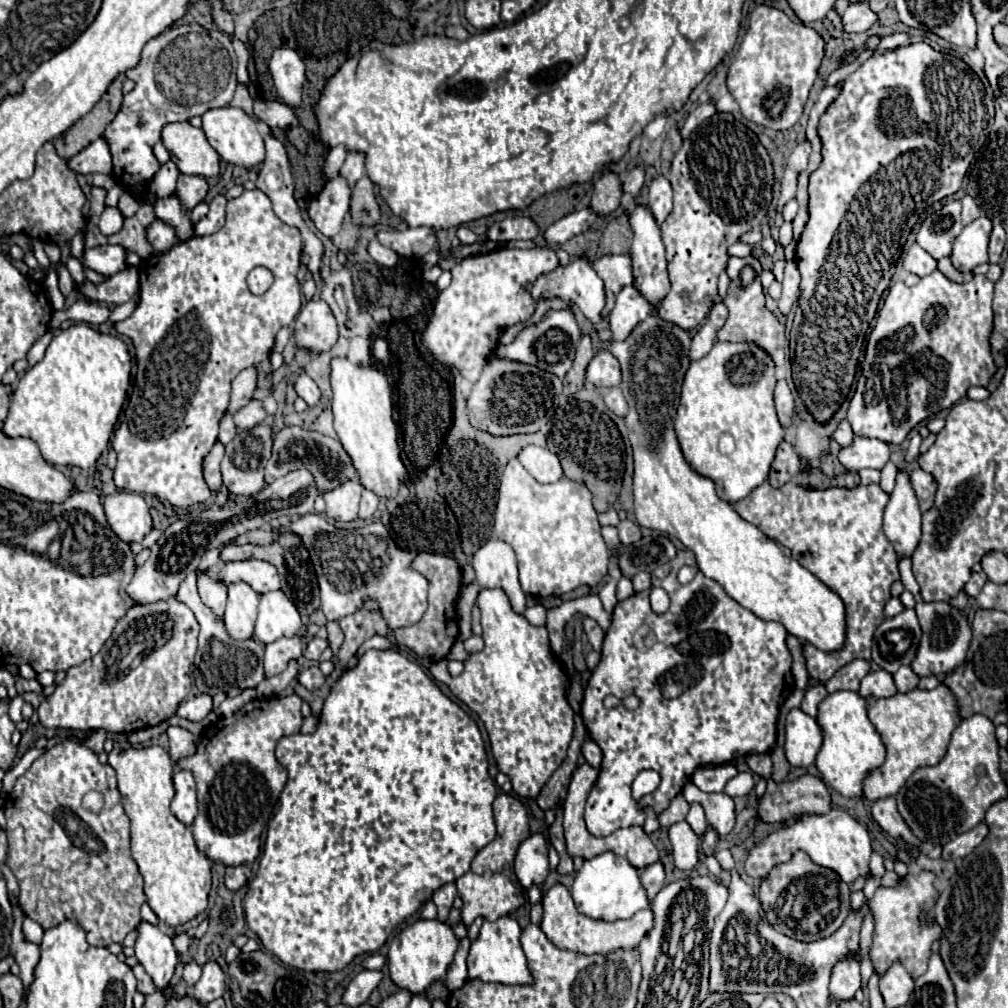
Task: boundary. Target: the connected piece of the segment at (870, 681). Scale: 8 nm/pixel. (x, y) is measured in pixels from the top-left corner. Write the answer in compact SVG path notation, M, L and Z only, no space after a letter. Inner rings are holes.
M878 670L878 672L868 672L866 678L862 680L860 684L860 696L862 698L890 698L896 694L896 686L894 686L894 680L892 680L892 674L890 672L884 672L884 670Z

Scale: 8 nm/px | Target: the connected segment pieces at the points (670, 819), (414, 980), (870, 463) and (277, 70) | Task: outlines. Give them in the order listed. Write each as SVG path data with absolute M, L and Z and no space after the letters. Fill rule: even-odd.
M683 793L674 797L667 809L659 816L660 829L668 828L672 824L685 819L689 811L689 803L685 800Z
M416 920L400 934L396 934L388 948L388 968L390 978L398 988L408 990L410 994L424 994L434 982L446 982L450 964L458 948L458 938L452 928L440 920Z
M854 434L852 444L842 446L838 452L838 460L846 470L858 472L862 468L882 468L890 458L888 444L876 438L866 438Z
M278 48L272 54L272 78L276 84L276 94L293 108L302 102L302 84L304 76L304 62L300 56L290 48Z

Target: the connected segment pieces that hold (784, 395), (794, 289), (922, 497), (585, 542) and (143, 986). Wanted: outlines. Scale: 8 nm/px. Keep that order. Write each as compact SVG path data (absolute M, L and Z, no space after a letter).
M780 380L776 384L774 402L776 402L776 412L778 412L780 424L784 428L788 428L792 424L792 418L794 418L794 398L792 398L792 392L784 380Z
M786 262L784 268L784 280L782 280L782 296L778 300L780 312L788 314L794 306L794 302L798 300L798 286L800 286L800 272L796 262Z
M914 468L912 474L910 474L910 482L912 482L912 488L918 496L918 502L920 502L920 510L926 512L930 506L932 506L932 500L934 500L934 492L936 492L936 480L932 474L924 472L922 468Z
M516 458L506 464L500 478L494 534L514 548L522 590L534 598L560 596L580 586L598 586L614 556L600 534L590 490L566 476L552 484L540 484Z
M136 964L132 970L134 970L134 976L138 980L138 992L152 994L152 978L144 972L144 968L140 968L140 964Z

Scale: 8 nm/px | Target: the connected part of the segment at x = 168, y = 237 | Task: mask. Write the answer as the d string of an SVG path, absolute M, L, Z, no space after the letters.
M154 220L148 228L148 242L154 246L154 252L164 252L164 248L172 248L172 244L178 244L176 234L166 224L160 224L160 220Z

